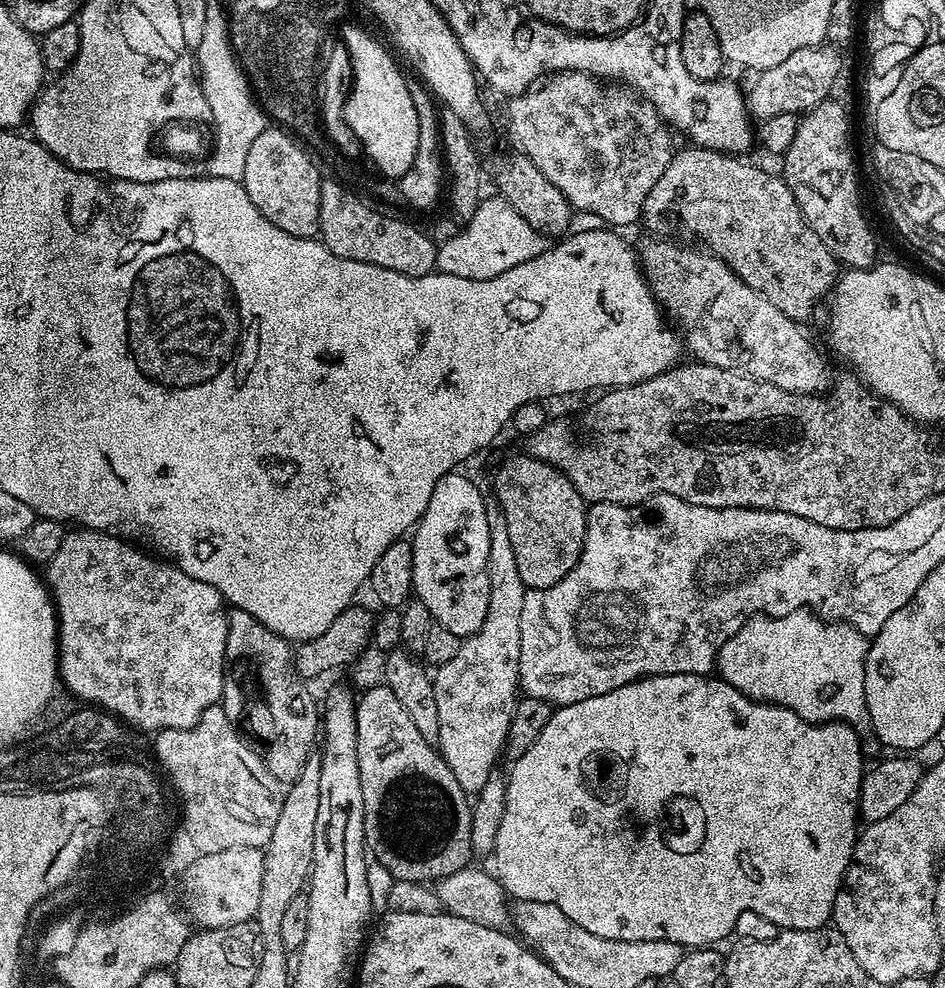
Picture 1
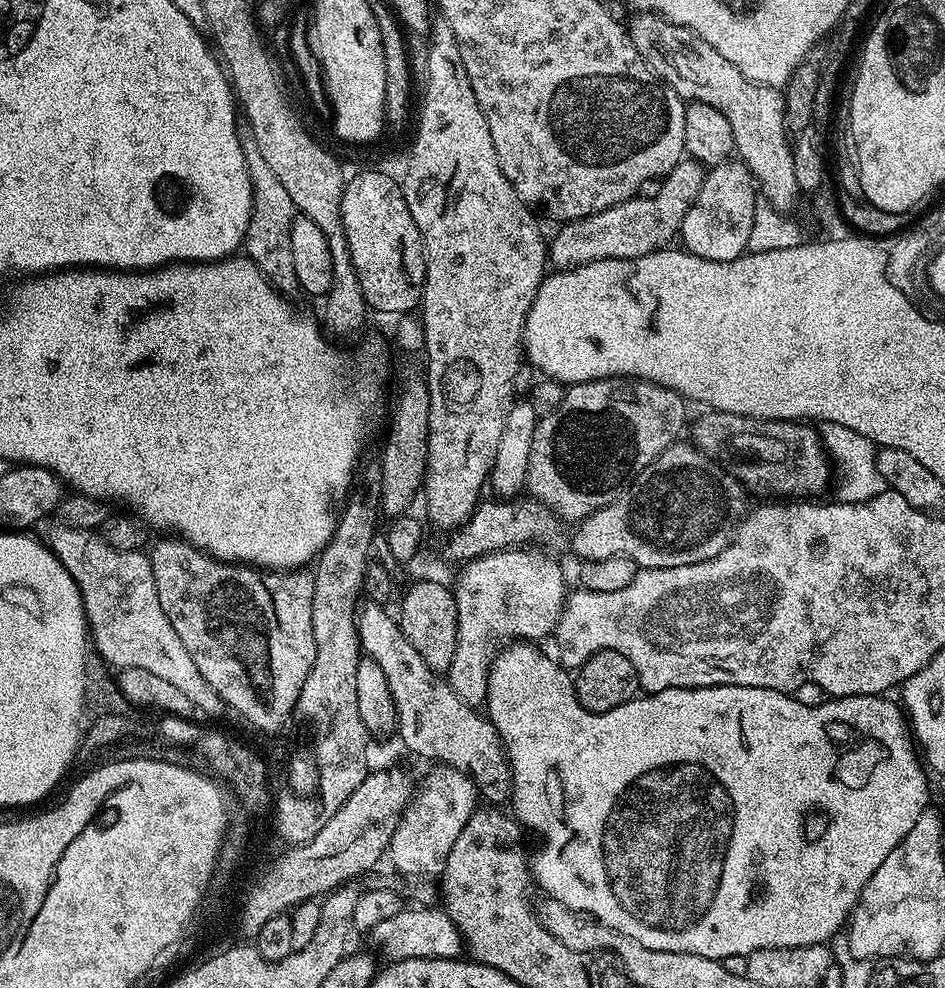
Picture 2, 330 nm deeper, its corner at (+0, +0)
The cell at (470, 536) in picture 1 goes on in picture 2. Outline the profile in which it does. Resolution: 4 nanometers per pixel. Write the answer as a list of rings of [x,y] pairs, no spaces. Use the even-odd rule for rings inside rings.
[[[512,644],[512,645],[509,645],[509,646],[504,646],[504,647],[501,647],[501,648],[500,648],[500,649],[499,649],[499,651],[497,651],[497,652],[496,652],[496,653],[495,653],[495,655],[493,655],[493,657],[492,657],[492,664],[491,664],[491,666],[489,666],[489,668],[488,668],[488,698],[487,698],[487,701],[486,701],[486,715],[487,715],[487,718],[488,718],[488,720],[489,720],[489,722],[491,722],[491,724],[492,724],[492,725],[493,725],[493,726],[494,726],[494,730],[495,730],[495,731],[496,731],[496,733],[497,733],[497,734],[499,734],[499,736],[500,736],[500,739],[501,739],[501,740],[503,740],[503,742],[504,742],[504,751],[505,751],[505,752],[507,752],[507,754],[508,754],[508,764],[509,764],[509,765],[510,765],[510,766],[511,766],[511,768],[512,768],[512,794],[511,794],[511,797],[510,797],[510,804],[511,804],[511,807],[513,807],[513,806],[514,806],[514,807],[516,807],[516,812],[515,812],[515,811],[514,811],[514,816],[515,816],[515,819],[517,819],[517,820],[519,820],[519,821],[520,821],[520,823],[521,823],[521,825],[523,825],[523,827],[524,827],[524,828],[525,828],[525,829],[528,829],[528,830],[531,830],[531,828],[533,828],[533,830],[534,830],[534,831],[536,831],[536,832],[537,832],[537,834],[538,834],[538,835],[540,835],[540,836],[541,836],[541,838],[542,838],[542,839],[544,839],[544,849],[542,849],[542,850],[541,850],[541,852],[540,852],[540,853],[538,853],[538,854],[537,854],[537,856],[534,856],[534,859],[533,859],[533,860],[532,860],[532,861],[531,861],[531,864],[530,864],[530,867],[531,867],[531,869],[532,869],[532,871],[533,871],[533,873],[534,873],[534,880],[535,880],[535,883],[536,883],[536,884],[537,884],[537,885],[539,885],[539,887],[540,887],[540,884],[541,884],[541,886],[542,886],[542,887],[544,887],[544,893],[543,893],[543,895],[544,895],[544,896],[545,896],[545,897],[548,897],[548,898],[551,898],[551,899],[554,899],[554,900],[557,900],[557,901],[558,901],[558,902],[562,902],[562,903],[563,903],[563,904],[565,904],[565,905],[566,905],[566,906],[570,906],[570,907],[571,907],[571,908],[572,908],[572,909],[574,909],[574,911],[576,911],[576,912],[584,912],[584,913],[585,913],[585,914],[586,914],[586,915],[587,915],[587,916],[592,916],[592,917],[593,917],[593,918],[595,918],[595,919],[596,919],[596,920],[600,920],[600,921],[602,921],[602,923],[604,923],[604,924],[605,924],[605,925],[606,925],[606,926],[610,926],[610,927],[611,927],[611,928],[613,928],[613,929],[614,929],[614,930],[618,930],[618,934],[626,934],[626,938],[634,938],[634,942],[642,942],[642,946],[646,946],[646,947],[647,947],[647,948],[649,948],[649,949],[650,949],[650,950],[666,950],[666,951],[667,951],[667,952],[685,952],[685,953],[686,953],[686,954],[698,954],[698,955],[699,955],[699,956],[701,956],[701,957],[702,957],[702,958],[710,958],[710,959],[711,959],[711,960],[718,960],[718,961],[721,961],[721,962],[723,962],[723,960],[725,960],[725,959],[726,959],[726,958],[730,958],[730,954],[742,954],[742,955],[743,955],[743,956],[747,956],[747,957],[748,957],[748,955],[749,955],[749,954],[750,954],[750,953],[752,953],[752,952],[757,952],[757,951],[758,951],[758,950],[766,950],[766,949],[767,949],[767,948],[801,948],[801,947],[802,947],[802,946],[810,946],[810,945],[811,945],[811,944],[824,944],[824,943],[825,943],[825,942],[828,942],[828,941],[831,941],[831,940],[832,940],[832,939],[833,939],[833,937],[835,937],[835,936],[836,936],[836,935],[837,935],[837,933],[839,933],[839,932],[840,932],[840,931],[841,931],[841,929],[843,929],[843,928],[844,928],[844,927],[845,927],[845,924],[846,924],[846,921],[847,921],[847,920],[848,920],[848,919],[849,919],[849,916],[850,916],[850,913],[851,913],[851,911],[852,911],[852,909],[853,909],[853,908],[855,908],[855,906],[856,906],[856,903],[857,903],[857,902],[858,902],[858,898],[859,898],[859,897],[860,897],[860,895],[861,895],[861,894],[862,894],[862,890],[863,890],[863,889],[864,889],[864,887],[865,887],[865,886],[866,886],[866,882],[870,882],[870,878],[871,878],[871,877],[872,877],[872,875],[873,875],[873,874],[874,874],[874,870],[878,870],[878,866],[882,866],[882,862],[886,862],[886,854],[890,854],[890,850],[894,850],[894,846],[898,846],[898,842],[902,842],[902,838],[906,838],[906,834],[910,834],[910,829],[912,829],[912,828],[913,828],[913,827],[914,827],[914,822],[918,822],[918,818],[922,818],[922,814],[923,814],[923,813],[924,813],[924,812],[925,812],[925,810],[926,810],[926,809],[927,809],[927,808],[928,808],[928,807],[929,807],[929,804],[928,804],[928,776],[929,776],[929,773],[928,773],[928,772],[927,772],[927,771],[926,771],[926,768],[925,768],[925,765],[924,765],[924,764],[923,764],[923,763],[922,763],[922,760],[921,760],[921,757],[920,757],[920,756],[919,756],[919,755],[918,755],[918,748],[917,748],[917,745],[916,745],[916,744],[915,744],[915,743],[914,743],[914,736],[913,736],[913,733],[912,733],[912,732],[911,732],[911,731],[910,731],[910,724],[909,724],[909,721],[908,721],[908,724],[907,724],[907,722],[906,722],[906,721],[904,721],[904,712],[903,712],[903,710],[902,710],[902,709],[900,709],[900,708],[899,708],[899,706],[898,706],[898,705],[896,705],[896,704],[891,704],[891,702],[890,702],[890,701],[888,701],[888,700],[887,700],[887,699],[888,699],[888,698],[889,698],[889,697],[888,697],[888,696],[887,696],[887,695],[884,695],[884,694],[881,694],[881,695],[879,695],[879,696],[837,696],[837,697],[835,697],[835,698],[828,698],[828,699],[825,699],[825,701],[826,701],[826,702],[825,702],[825,704],[803,704],[803,702],[802,702],[802,701],[800,701],[800,700],[796,700],[796,699],[800,699],[800,698],[797,698],[797,697],[796,697],[796,696],[795,696],[795,695],[792,695],[792,694],[789,694],[789,693],[786,693],[786,692],[779,692],[779,691],[778,691],[778,690],[766,690],[766,689],[765,689],[765,688],[759,688],[759,687],[758,687],[758,686],[730,686],[730,685],[729,685],[729,684],[719,684],[719,685],[718,685],[718,686],[710,686],[710,687],[709,687],[709,688],[667,688],[667,689],[666,689],[666,690],[662,690],[662,691],[661,691],[661,692],[653,692],[653,693],[651,693],[651,694],[640,694],[640,695],[637,695],[637,697],[636,697],[636,699],[634,699],[634,700],[631,700],[631,701],[630,701],[630,702],[626,702],[626,703],[625,703],[625,704],[623,704],[623,705],[622,705],[622,706],[614,706],[614,710],[606,710],[606,711],[605,711],[605,712],[591,712],[591,711],[590,711],[590,710],[586,710],[586,709],[585,709],[585,708],[584,708],[584,707],[582,707],[582,706],[581,706],[581,705],[580,705],[580,703],[579,703],[579,702],[577,702],[577,700],[576,700],[576,685],[575,685],[575,683],[574,683],[574,680],[573,680],[573,677],[572,677],[572,676],[571,676],[571,675],[570,675],[570,672],[569,672],[569,669],[567,669],[567,668],[565,668],[565,667],[563,667],[563,666],[561,666],[561,665],[560,665],[560,664],[559,664],[559,663],[557,663],[557,661],[556,661],[556,660],[555,660],[555,659],[553,659],[553,657],[552,657],[552,656],[551,656],[551,655],[549,655],[549,656],[550,656],[550,657],[548,657],[548,656],[547,656],[547,654],[546,654],[546,653],[544,653],[544,652],[539,652],[539,650],[538,650],[538,649],[536,649],[536,648],[539,648],[539,647],[536,647],[536,646],[535,646],[535,645],[532,645],[532,644]]]

